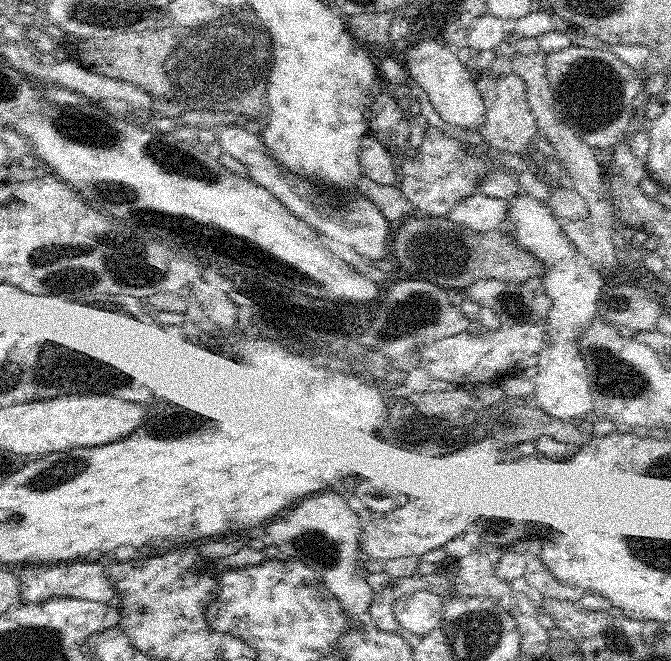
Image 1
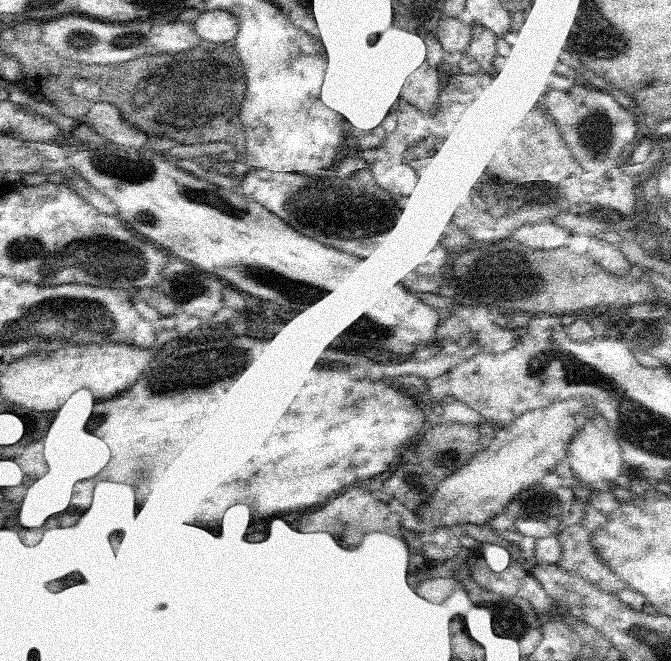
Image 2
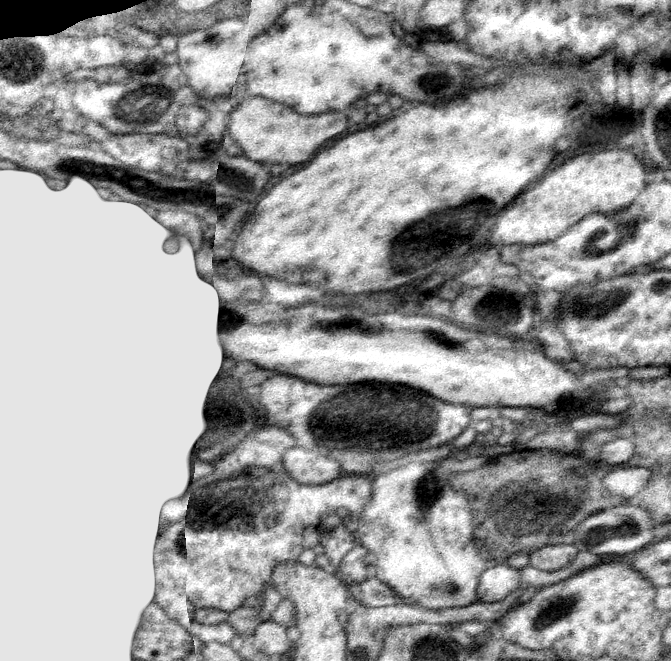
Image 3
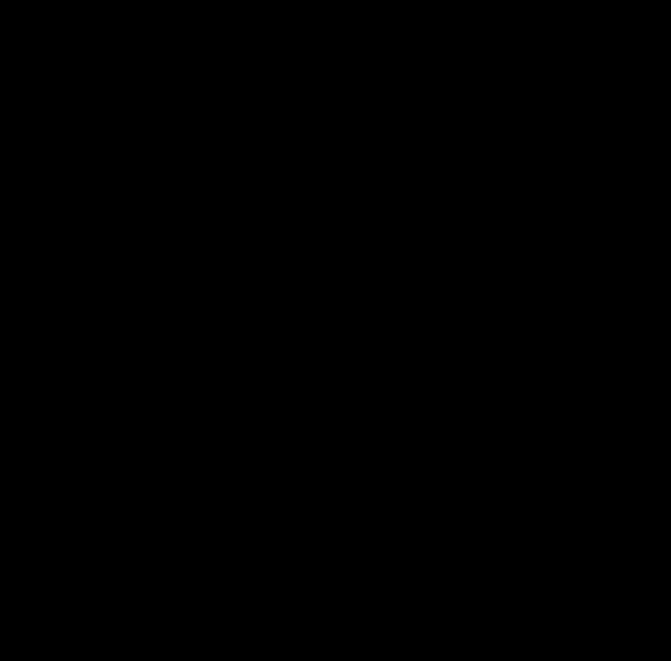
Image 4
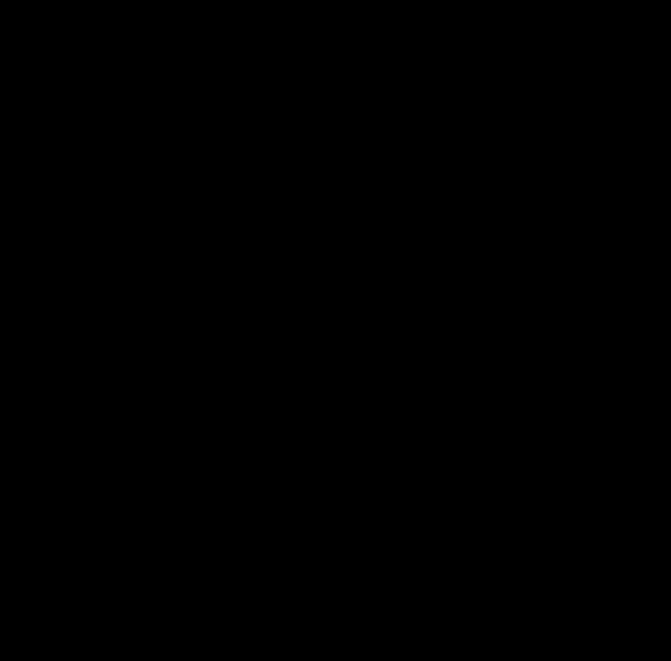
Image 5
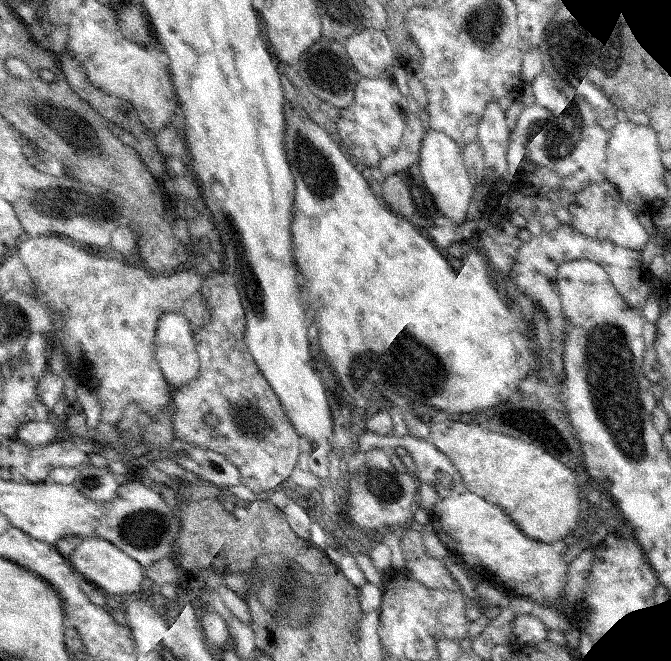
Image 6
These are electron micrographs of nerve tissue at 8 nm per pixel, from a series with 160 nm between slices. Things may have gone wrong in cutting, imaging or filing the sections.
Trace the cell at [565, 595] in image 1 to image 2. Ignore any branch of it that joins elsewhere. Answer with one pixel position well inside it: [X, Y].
[579, 559]

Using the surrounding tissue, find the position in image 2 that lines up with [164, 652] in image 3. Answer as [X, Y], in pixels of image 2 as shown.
[582, 96]

